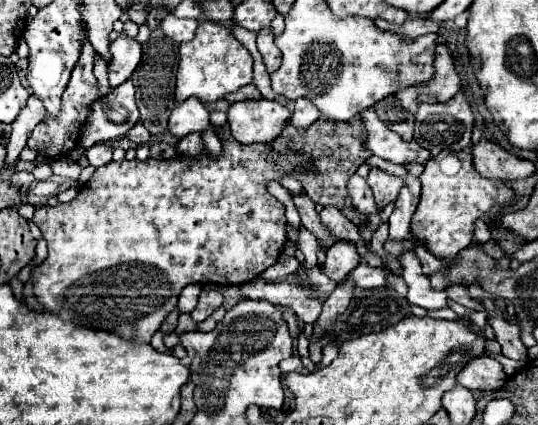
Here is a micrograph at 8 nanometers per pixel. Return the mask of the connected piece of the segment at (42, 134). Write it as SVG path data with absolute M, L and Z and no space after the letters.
M85 42L83 44L83 54L81 54L81 58L79 58L79 62L77 62L77 66L71 74L71 80L69 80L67 88L65 88L61 112L57 116L43 118L43 122L37 124L37 128L33 130L33 134L27 140L27 146L35 148L41 156L45 156L45 158L63 156L77 146L81 126L83 126L83 122L87 120L87 114L89 114L89 106L97 98L97 78L93 76L93 64L95 64L95 50L91 50L91 44Z

